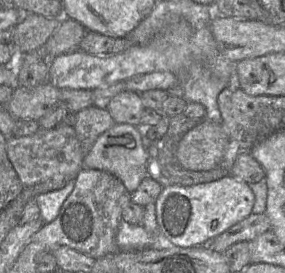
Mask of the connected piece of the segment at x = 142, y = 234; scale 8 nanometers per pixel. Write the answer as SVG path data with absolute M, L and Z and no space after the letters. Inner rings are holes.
M124 220L119 223L116 243L121 251L169 249L174 246L163 233L150 234L142 225L133 225Z

